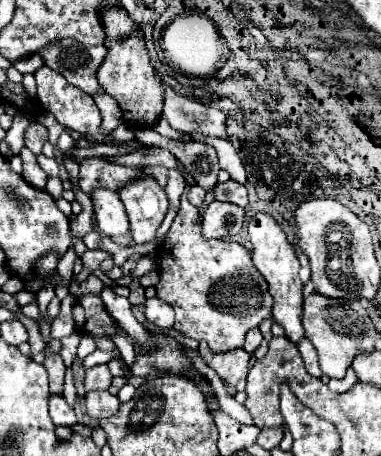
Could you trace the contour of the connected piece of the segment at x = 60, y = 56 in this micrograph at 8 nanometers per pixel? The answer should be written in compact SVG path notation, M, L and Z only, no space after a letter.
M64 39L64 41L56 41L56 43L50 43L46 47L42 47L38 51L38 55L42 57L44 65L48 65L50 69L58 71L60 75L64 75L64 79L70 83L70 85L76 85L80 87L82 91L86 91L88 95L94 95L98 91L104 91L100 89L100 83L96 81L96 69L100 65L100 61L104 59L104 47L102 45L92 45L92 47L86 47L86 45L80 45L72 39Z

